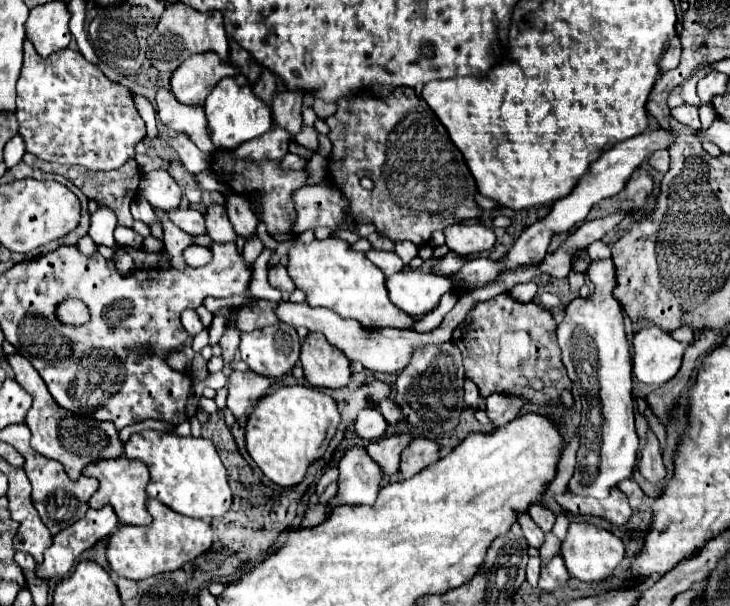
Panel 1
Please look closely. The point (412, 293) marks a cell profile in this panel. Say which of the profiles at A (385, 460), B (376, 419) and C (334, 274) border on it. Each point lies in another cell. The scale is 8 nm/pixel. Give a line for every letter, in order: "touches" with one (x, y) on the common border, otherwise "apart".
A: apart
B: apart
C: touches (406, 312)

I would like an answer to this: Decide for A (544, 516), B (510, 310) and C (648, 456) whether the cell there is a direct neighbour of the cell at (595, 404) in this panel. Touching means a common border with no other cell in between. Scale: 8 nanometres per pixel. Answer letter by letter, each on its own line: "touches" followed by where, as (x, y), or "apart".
A: apart
B: touches (561, 360)
C: touches (636, 460)

